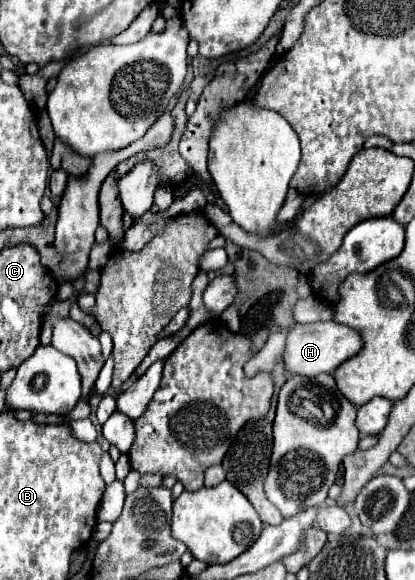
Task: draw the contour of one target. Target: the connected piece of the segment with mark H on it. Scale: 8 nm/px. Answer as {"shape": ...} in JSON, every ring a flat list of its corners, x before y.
{"shape":[[315,322,315,324,293,324,287,332,287,344,285,344,285,370,289,374,301,374,301,376,317,376,321,372,333,372,341,362,349,360,353,354,357,354,363,348,363,340,359,332,353,328,341,326,337,322]]}

